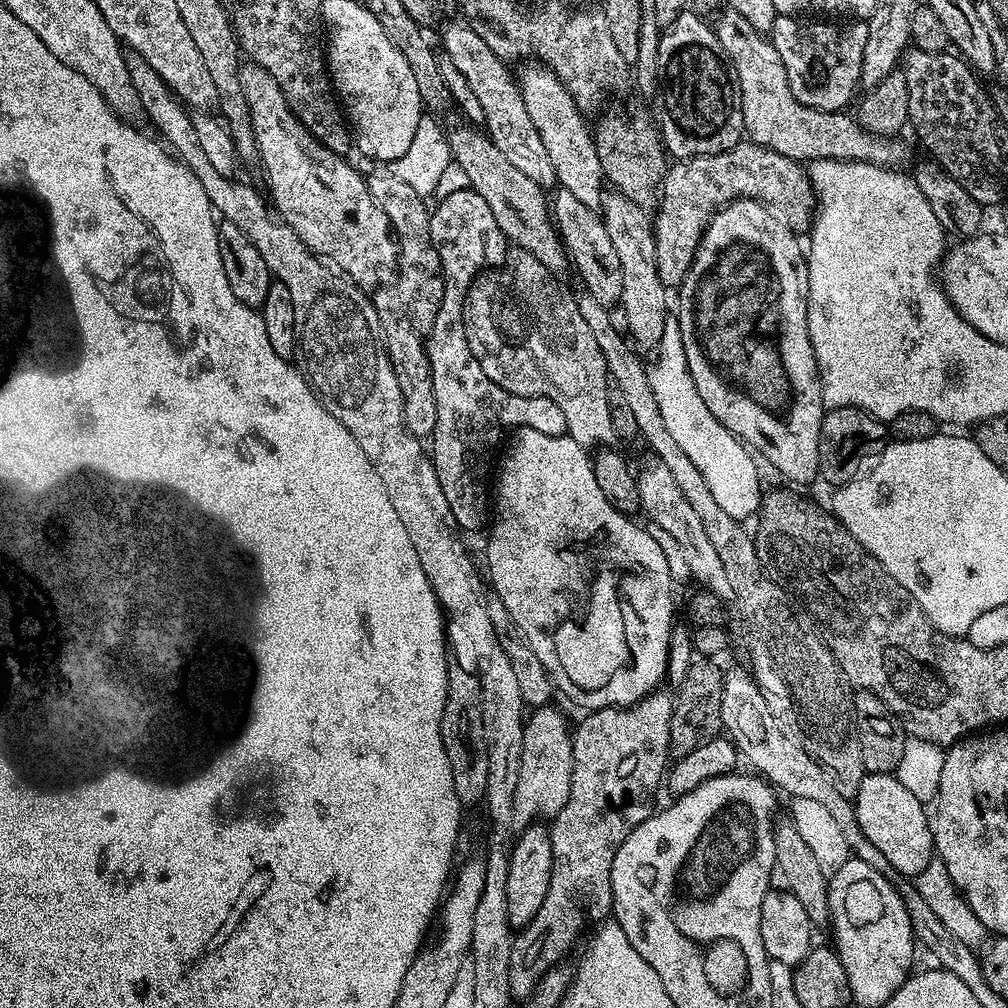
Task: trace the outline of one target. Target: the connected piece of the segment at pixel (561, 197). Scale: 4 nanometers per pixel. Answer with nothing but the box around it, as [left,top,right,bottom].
[550,187,622,306]

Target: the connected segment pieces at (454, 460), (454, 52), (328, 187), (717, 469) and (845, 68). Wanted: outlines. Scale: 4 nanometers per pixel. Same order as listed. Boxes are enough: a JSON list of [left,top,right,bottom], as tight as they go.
[[427,331,534,533],[442,18,556,186],[240,66,398,289],[647,319,762,522],[770,15,868,112]]

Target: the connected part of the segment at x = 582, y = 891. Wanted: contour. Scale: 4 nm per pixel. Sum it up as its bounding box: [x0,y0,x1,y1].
[510,690,674,998]

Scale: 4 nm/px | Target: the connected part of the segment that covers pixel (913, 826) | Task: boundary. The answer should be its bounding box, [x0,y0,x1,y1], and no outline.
[854,772,934,878]

